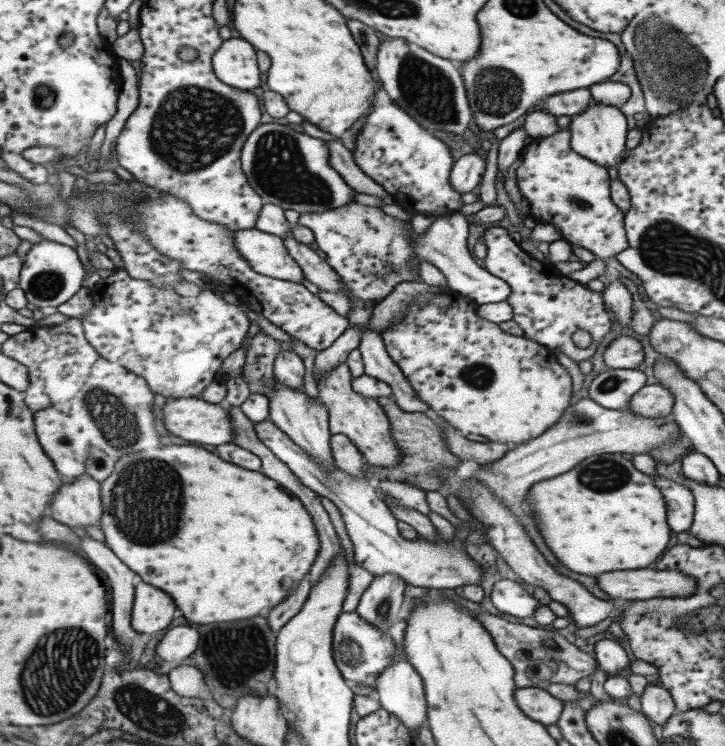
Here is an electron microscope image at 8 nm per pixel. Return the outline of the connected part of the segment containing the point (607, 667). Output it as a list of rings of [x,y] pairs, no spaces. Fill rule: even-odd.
[[[617,638],[601,639],[595,642],[593,656],[601,672],[612,678],[629,664],[627,652],[621,647]]]

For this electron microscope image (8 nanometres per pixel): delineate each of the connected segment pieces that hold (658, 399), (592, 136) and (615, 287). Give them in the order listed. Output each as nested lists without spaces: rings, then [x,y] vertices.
[[[649,384],[640,388],[631,398],[627,409],[643,417],[669,416],[673,408],[673,393],[662,384]]]
[[[591,101],[583,112],[571,115],[569,125],[565,130],[569,132],[569,146],[573,152],[587,158],[599,166],[608,168],[621,162],[625,150],[626,128],[625,115],[616,106]]]
[[[613,281],[604,285],[600,291],[604,305],[611,313],[613,321],[622,327],[628,327],[631,317],[631,293],[621,281]]]

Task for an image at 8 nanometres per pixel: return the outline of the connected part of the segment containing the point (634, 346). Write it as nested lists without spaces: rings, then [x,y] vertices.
[[[620,335],[605,348],[602,359],[609,369],[635,369],[643,362],[643,346],[633,337]]]

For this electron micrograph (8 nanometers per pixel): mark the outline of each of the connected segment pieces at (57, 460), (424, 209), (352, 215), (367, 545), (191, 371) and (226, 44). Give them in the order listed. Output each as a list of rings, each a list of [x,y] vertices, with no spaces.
[[[47,407],[33,412],[32,420],[39,445],[51,459],[55,471],[59,473],[61,482],[67,484],[67,482],[77,480],[79,476],[83,476],[85,474],[85,460],[90,454],[87,451],[89,441],[87,441],[83,431],[79,430],[77,422],[71,416],[65,416],[65,411],[54,407]]]
[[[381,86],[375,97],[377,100],[375,100],[373,109],[355,134],[355,149],[352,153],[354,163],[372,182],[381,185],[386,194],[395,200],[394,204],[407,213],[449,216],[457,212],[462,207],[462,194],[456,192],[449,183],[449,172],[453,160],[447,145],[417,124],[411,116],[403,112],[403,109],[393,104]]]
[[[356,202],[333,208],[326,212],[300,214],[298,226],[305,226],[314,236],[315,244],[326,255],[325,262],[335,270],[343,291],[337,293],[319,291],[317,297],[335,313],[347,317],[351,310],[351,300],[380,301],[399,282],[419,281],[418,269],[409,264],[416,257],[413,230],[409,221],[401,222],[387,216],[373,206],[361,206]]]
[[[272,421],[253,422],[253,431],[259,440],[275,454],[278,460],[297,476],[299,482],[327,498],[340,511],[340,516],[353,547],[355,562],[373,577],[383,573],[395,573],[405,584],[421,588],[455,588],[465,584],[479,584],[483,569],[463,549],[464,545],[431,543],[425,539],[406,539],[397,530],[396,518],[386,503],[378,496],[374,482],[363,475],[347,475],[335,464],[329,469],[319,465],[303,448],[291,441]]]
[[[119,268],[106,278],[99,278],[95,285],[89,290],[89,293],[91,297],[91,309],[87,310],[87,314],[80,320],[87,342],[90,343],[91,347],[97,351],[97,354],[101,356],[101,358],[117,362],[128,371],[139,375],[141,378],[145,379],[152,393],[161,394],[167,399],[199,397],[201,390],[205,390],[211,382],[224,384],[227,379],[221,364],[223,364],[223,360],[225,360],[231,352],[237,350],[246,332],[249,330],[249,323],[242,313],[243,308],[241,305],[232,305],[225,302],[223,298],[221,298],[221,293],[209,288],[201,291],[198,297],[179,296],[173,288],[167,287],[167,285],[159,285],[159,287],[157,287],[157,285],[151,285],[151,281],[135,279],[129,276],[122,268]]]
[[[229,37],[213,53],[212,69],[223,84],[250,91],[259,86],[259,69],[255,58],[251,44],[241,37]]]

